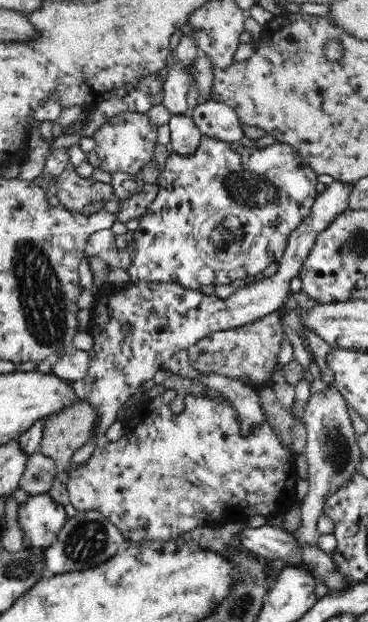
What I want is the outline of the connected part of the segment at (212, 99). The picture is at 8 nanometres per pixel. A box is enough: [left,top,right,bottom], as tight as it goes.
[190,93,243,142]

